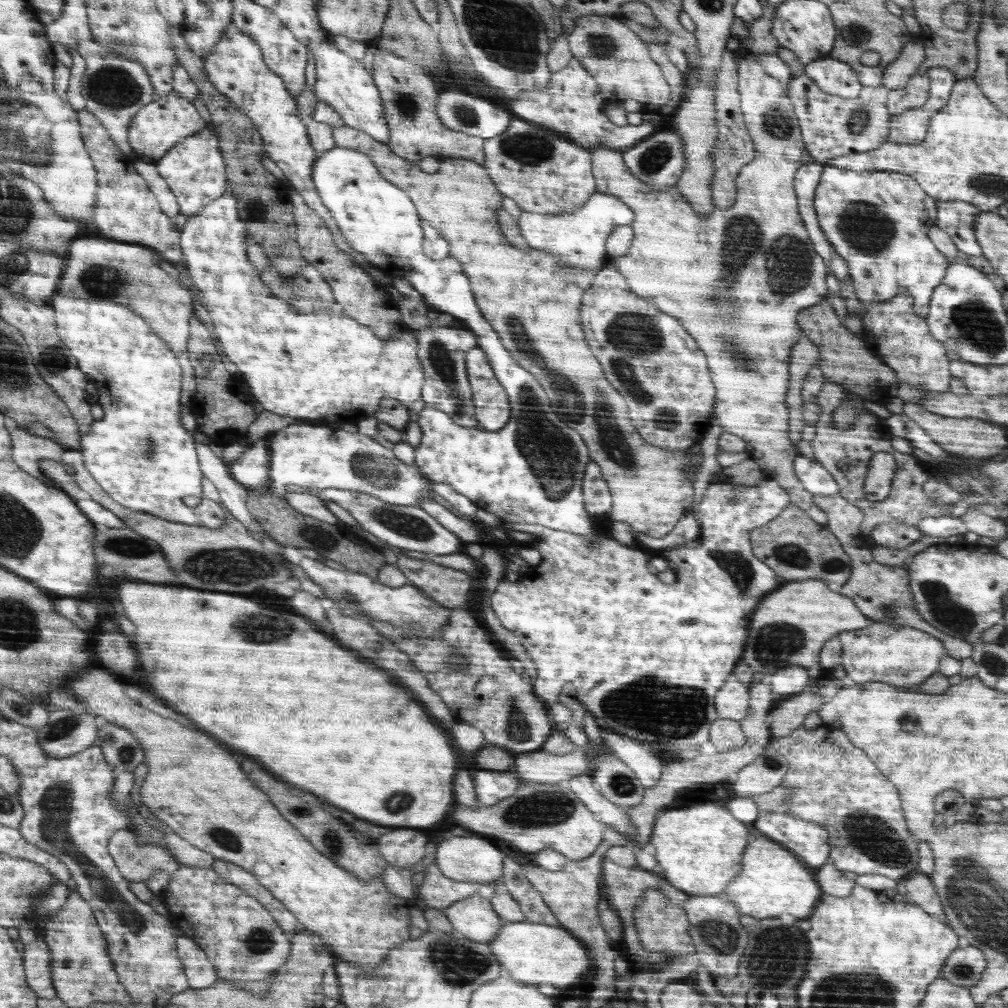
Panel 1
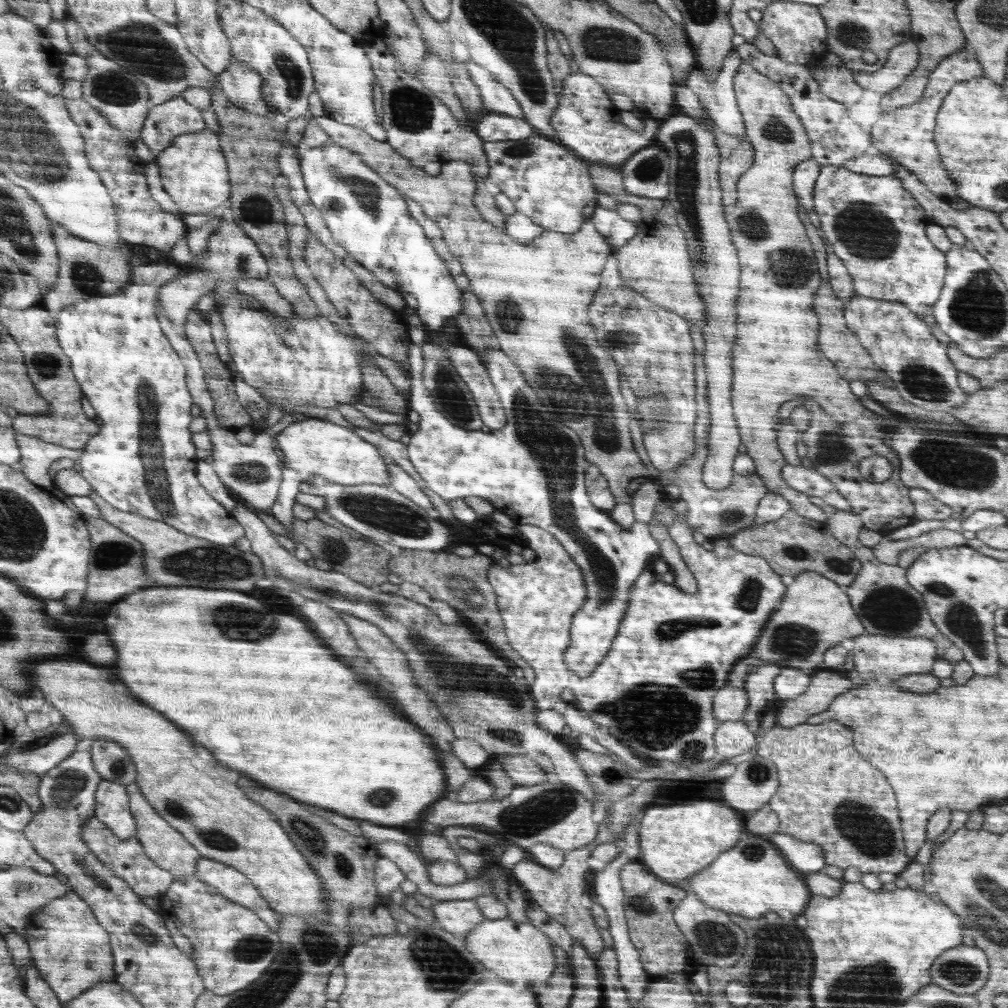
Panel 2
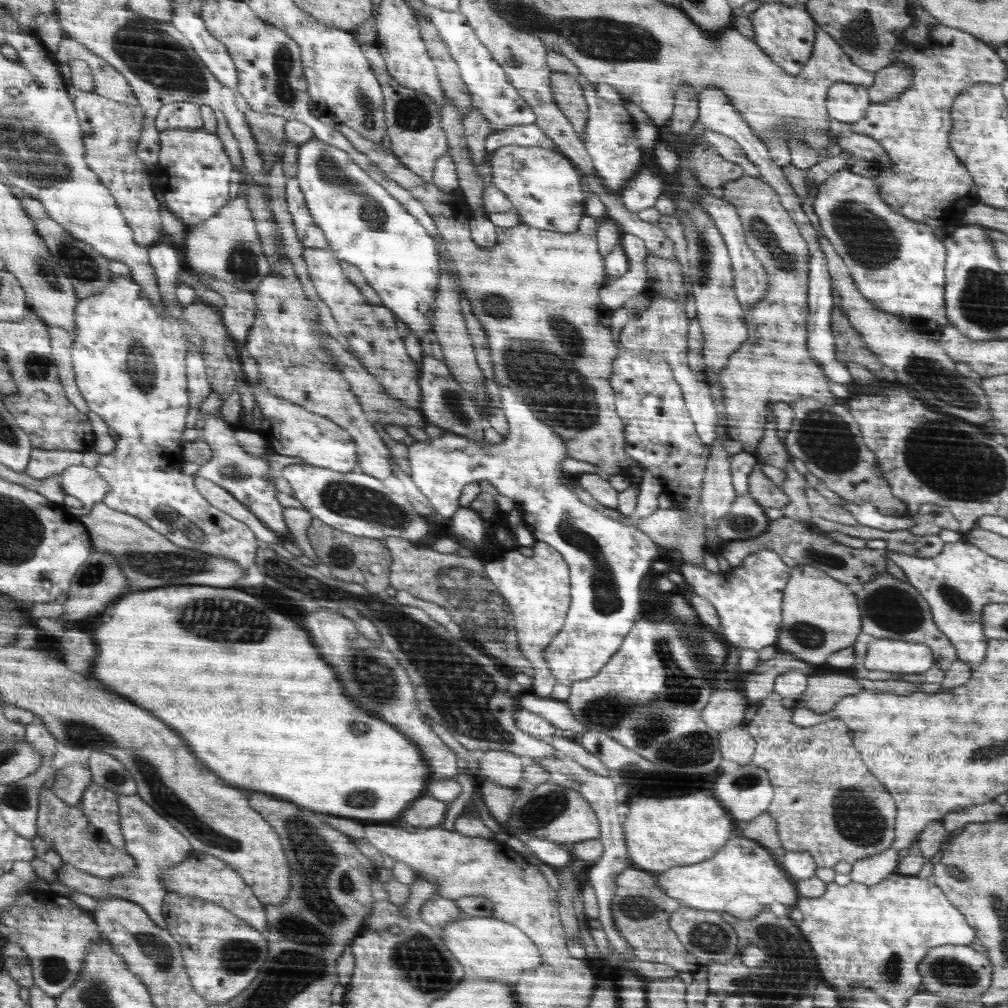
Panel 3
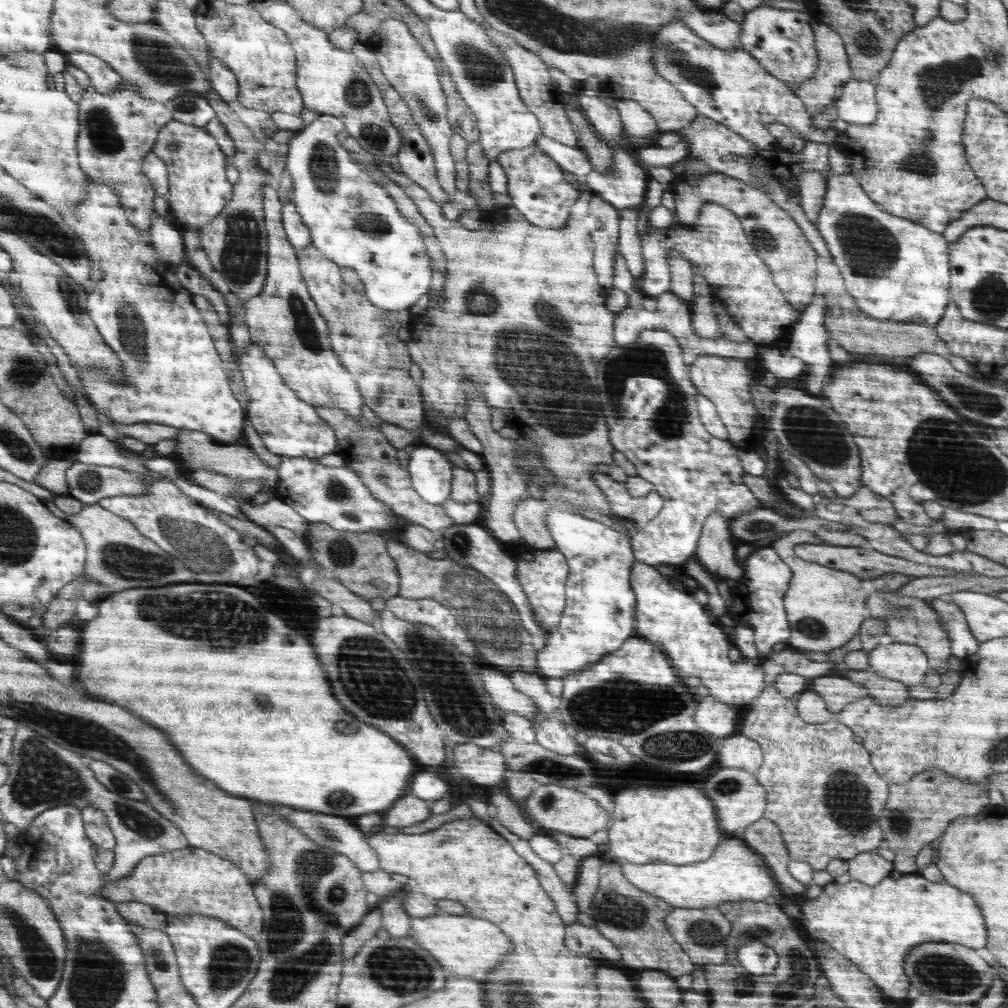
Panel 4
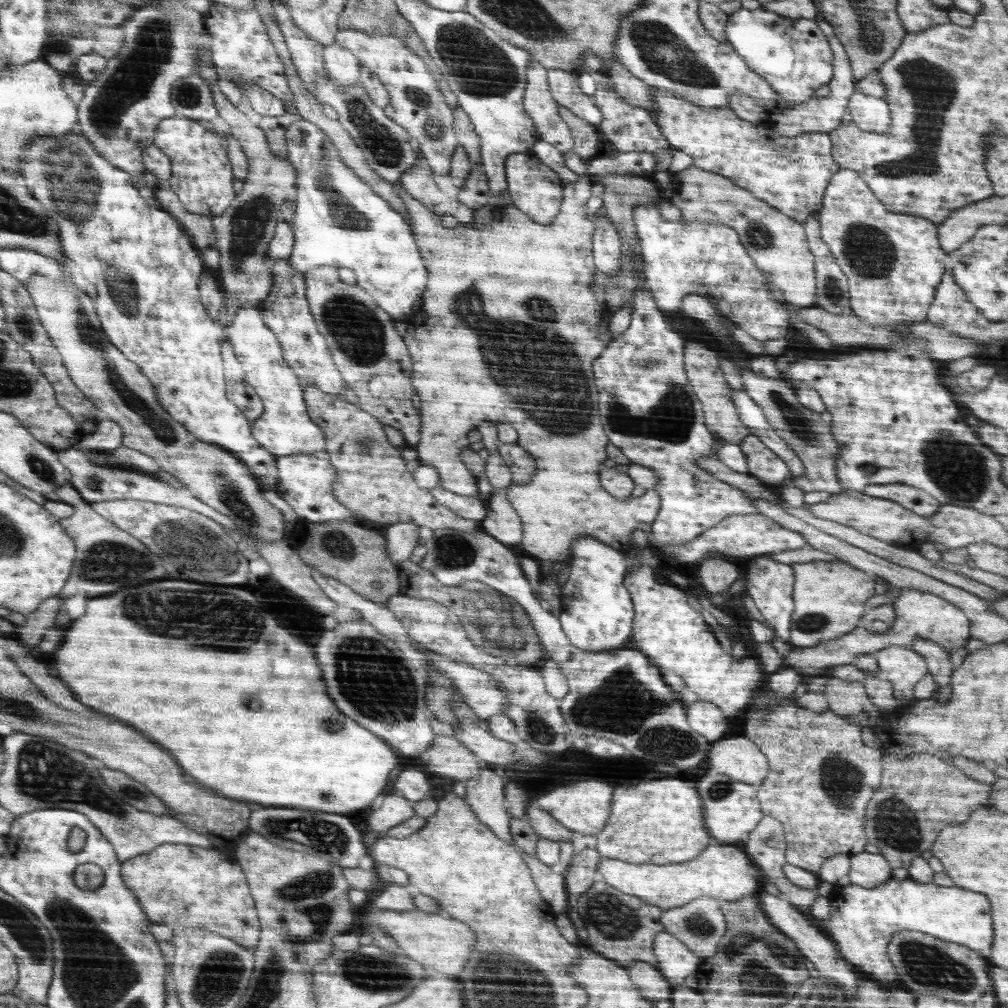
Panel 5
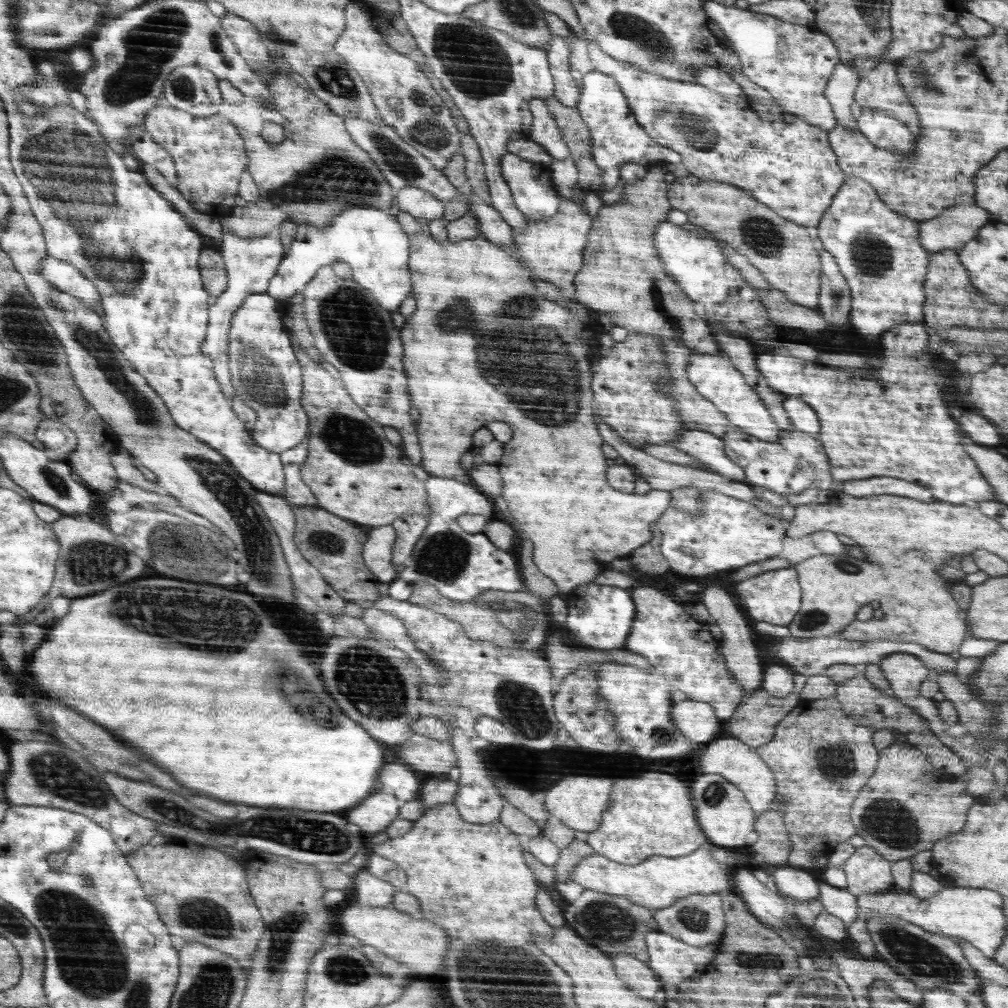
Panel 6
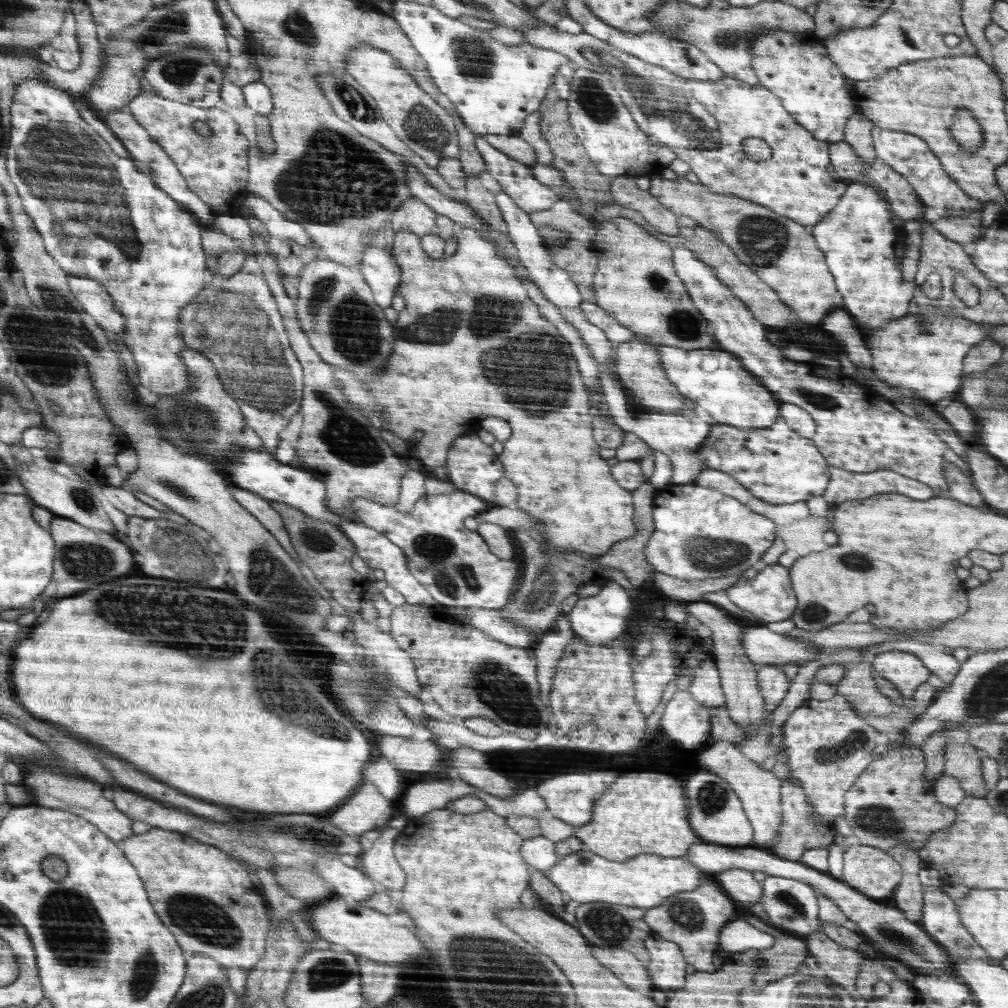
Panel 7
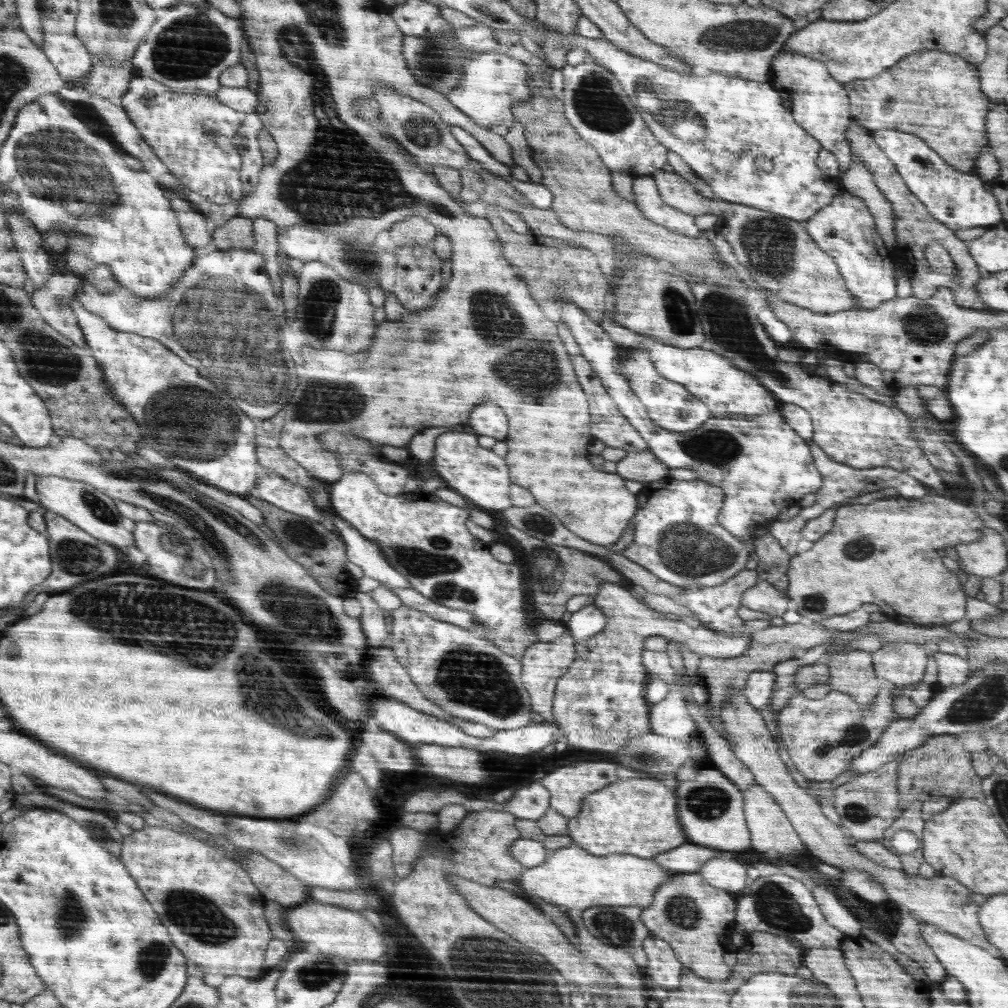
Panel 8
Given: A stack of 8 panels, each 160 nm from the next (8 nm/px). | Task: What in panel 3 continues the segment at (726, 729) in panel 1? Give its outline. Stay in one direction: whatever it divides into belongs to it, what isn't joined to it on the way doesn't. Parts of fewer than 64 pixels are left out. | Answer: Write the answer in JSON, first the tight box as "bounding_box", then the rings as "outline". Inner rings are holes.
{"bounding_box":[718,725,758,764],"outline":[[[741,725],[719,733],[718,748],[722,752],[723,758],[736,762],[736,764],[750,763],[757,747],[758,744],[746,726]]]}

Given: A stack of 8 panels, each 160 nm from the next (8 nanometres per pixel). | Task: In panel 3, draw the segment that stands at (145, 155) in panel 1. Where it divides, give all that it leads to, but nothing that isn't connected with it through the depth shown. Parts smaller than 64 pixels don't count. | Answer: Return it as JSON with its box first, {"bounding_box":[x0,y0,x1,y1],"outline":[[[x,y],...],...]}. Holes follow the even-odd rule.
{"bounding_box":[157,102,205,132],"outline":[[[175,102],[163,106],[157,118],[160,132],[168,129],[204,129],[205,124],[201,105],[193,102]]]}

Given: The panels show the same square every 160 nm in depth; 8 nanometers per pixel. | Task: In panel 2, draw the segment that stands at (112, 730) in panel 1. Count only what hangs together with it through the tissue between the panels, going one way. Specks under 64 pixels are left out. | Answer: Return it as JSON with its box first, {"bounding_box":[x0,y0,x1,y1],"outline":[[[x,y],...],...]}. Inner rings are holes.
{"bounding_box":[79,738,140,786],"outline":[[[105,738],[82,739],[79,750],[93,753],[95,767],[110,780],[126,786],[140,781],[139,767],[126,746]]]}

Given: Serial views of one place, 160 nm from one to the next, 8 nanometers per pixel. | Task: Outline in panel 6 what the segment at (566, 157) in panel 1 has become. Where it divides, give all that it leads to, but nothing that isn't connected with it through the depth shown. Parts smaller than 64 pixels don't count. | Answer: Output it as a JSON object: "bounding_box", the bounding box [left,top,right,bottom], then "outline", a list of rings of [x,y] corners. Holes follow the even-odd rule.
{"bounding_box":[501,152,560,221],"outline":[[[508,152],[502,158],[501,166],[503,178],[507,180],[508,187],[515,199],[515,205],[523,211],[527,218],[534,221],[545,221],[559,212],[560,196],[553,182],[550,164],[547,166],[540,162],[528,161]]]}

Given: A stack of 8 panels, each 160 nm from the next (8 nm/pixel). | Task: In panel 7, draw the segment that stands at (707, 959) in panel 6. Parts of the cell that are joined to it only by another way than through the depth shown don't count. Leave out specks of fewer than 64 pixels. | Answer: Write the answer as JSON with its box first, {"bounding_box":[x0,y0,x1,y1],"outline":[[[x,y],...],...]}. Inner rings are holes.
{"bounding_box":[645,915,767,990],"outline":[[[743,915],[726,926],[720,937],[720,948],[724,956],[732,952],[742,952],[744,948],[762,949],[767,943],[767,939],[754,926],[750,926]],[[652,931],[646,937],[645,947],[651,956],[650,962],[645,965],[652,982],[656,982],[662,990],[682,988],[685,985],[686,962],[679,946]]]}

